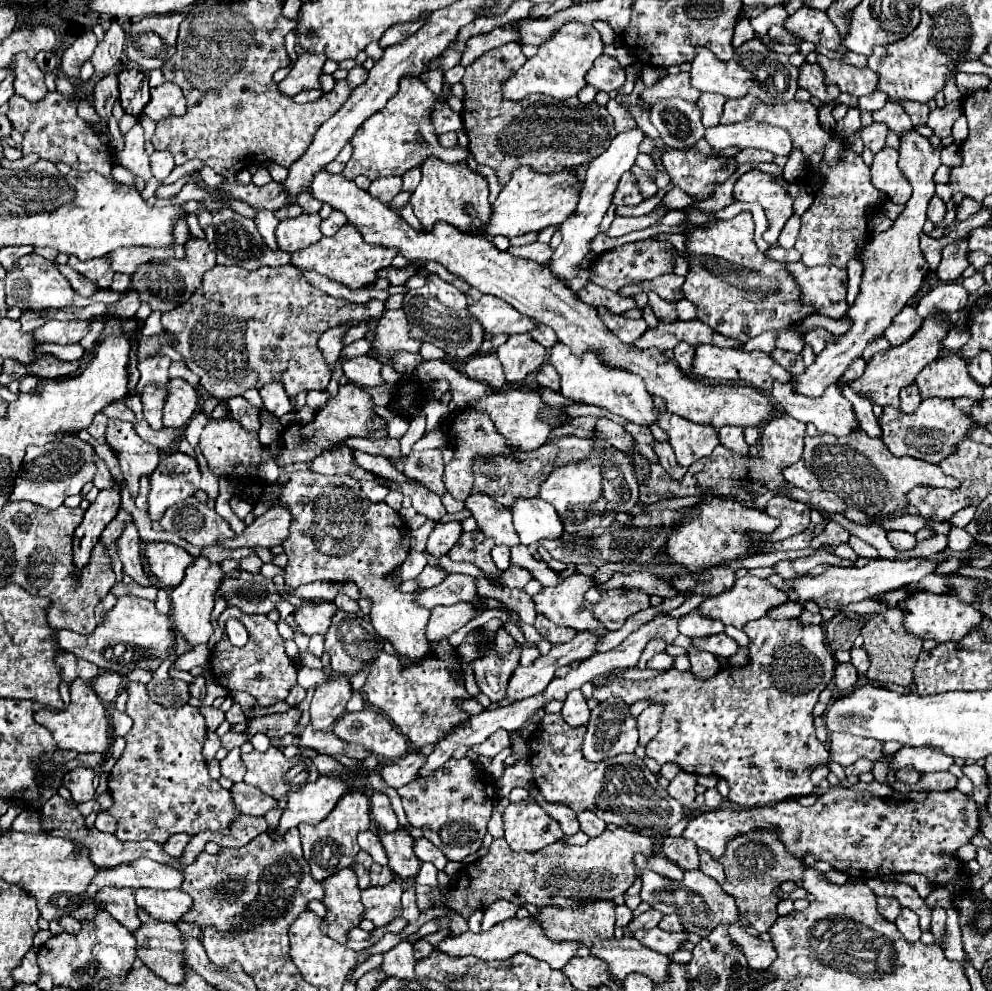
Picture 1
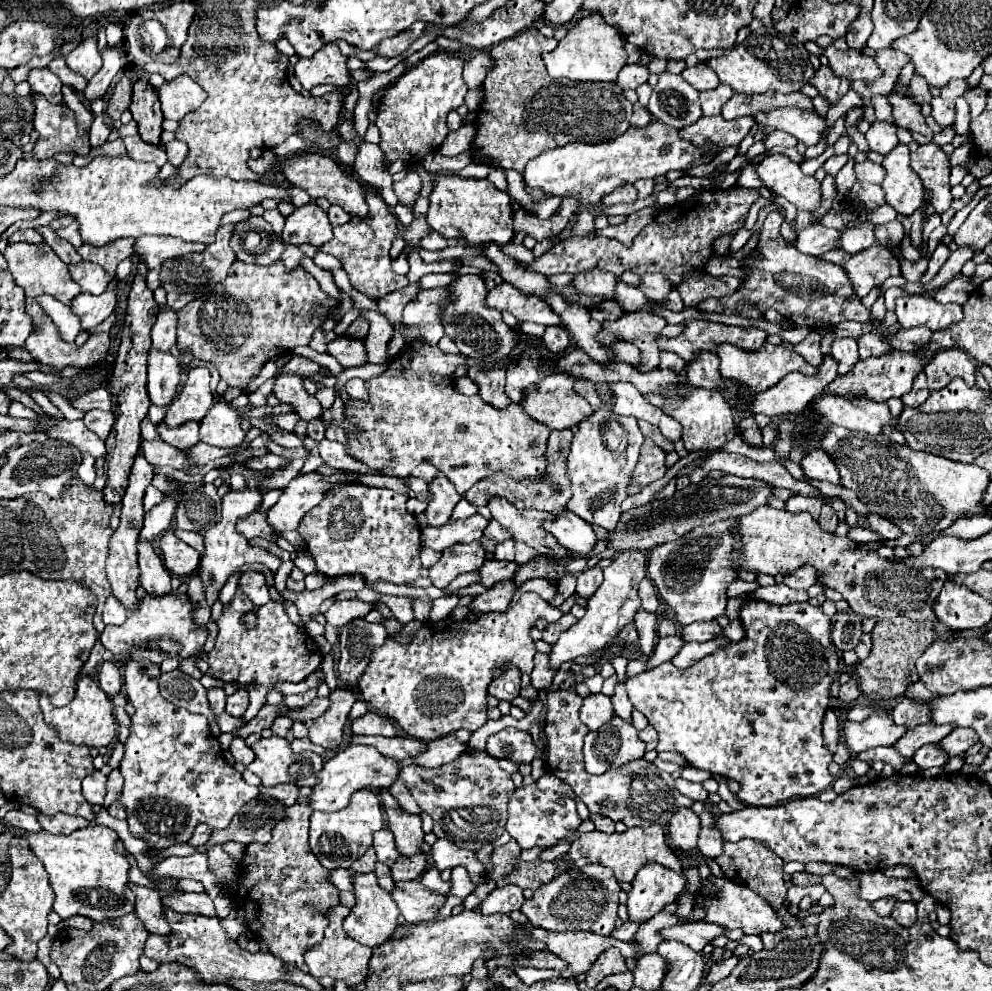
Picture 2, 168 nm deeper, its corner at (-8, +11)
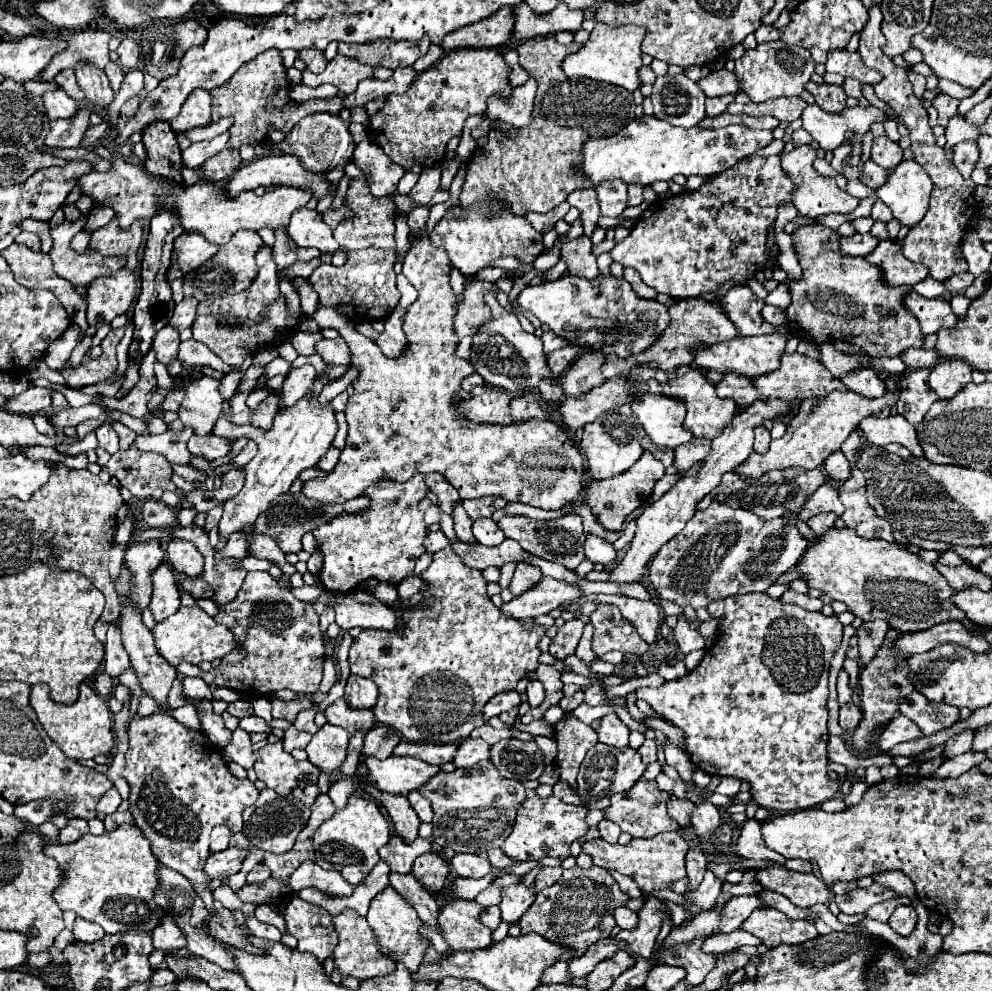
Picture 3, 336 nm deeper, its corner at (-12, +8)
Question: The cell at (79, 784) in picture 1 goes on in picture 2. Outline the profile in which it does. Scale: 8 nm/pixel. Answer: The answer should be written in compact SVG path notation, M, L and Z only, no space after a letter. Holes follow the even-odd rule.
M94 770L92 774L88 774L82 780L82 794L84 794L84 798L90 804L100 804L102 806L102 800L104 800L104 794L106 794L106 786L104 784L106 784L106 776L100 770Z

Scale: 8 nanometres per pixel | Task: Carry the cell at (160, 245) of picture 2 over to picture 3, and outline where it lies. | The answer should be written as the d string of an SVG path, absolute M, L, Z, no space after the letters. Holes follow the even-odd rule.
M182 233L174 245L174 253L178 255L178 265L180 265L182 273L190 273L190 271L198 269L216 251L218 251L218 245L206 241L200 233L192 233L192 235Z

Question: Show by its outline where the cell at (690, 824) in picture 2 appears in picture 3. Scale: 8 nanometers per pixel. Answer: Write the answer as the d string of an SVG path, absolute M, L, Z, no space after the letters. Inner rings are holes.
M670 795L668 799L668 815L680 823L680 827L686 827L690 823L690 813L694 811L694 803L688 799L678 799L676 795Z

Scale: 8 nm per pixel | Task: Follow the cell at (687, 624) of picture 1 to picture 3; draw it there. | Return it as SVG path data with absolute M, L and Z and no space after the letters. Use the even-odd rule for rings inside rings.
M712 501L708 509L696 511L686 527L660 547L660 551L650 561L650 581L662 599L670 599L680 607L692 605L698 609L712 601L738 595L738 591L766 591L780 575L792 571L800 563L808 547L808 539L802 537L794 521L786 517L766 521L756 513L750 513L750 509L732 509L726 503Z

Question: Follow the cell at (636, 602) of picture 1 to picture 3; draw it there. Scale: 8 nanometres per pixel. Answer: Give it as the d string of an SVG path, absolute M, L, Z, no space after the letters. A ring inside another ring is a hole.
M774 399L758 401L758 403L742 409L732 419L730 427L726 427L726 431L722 431L722 435L712 441L710 453L704 457L700 471L696 475L678 479L678 483L670 491L666 491L658 501L648 505L648 509L644 509L644 513L638 517L638 529L636 529L636 535L634 535L634 539L630 543L630 549L626 551L624 559L616 565L616 569L610 573L610 581L616 581L616 583L634 583L634 581L638 581L644 575L648 561L656 555L656 551L668 539L672 539L674 535L678 535L678 531L684 529L684 525L694 515L696 505L714 487L718 487L722 475L728 473L728 471L734 471L740 463L744 463L748 459L748 455L752 453L752 429L762 425L764 419L778 419L778 417L786 415L788 411L790 411L790 407L786 407L786 403L774 403Z

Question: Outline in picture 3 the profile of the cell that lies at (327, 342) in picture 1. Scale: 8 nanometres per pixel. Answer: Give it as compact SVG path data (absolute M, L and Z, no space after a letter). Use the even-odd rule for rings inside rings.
M294 331L290 335L290 343L298 351L298 355L312 355L314 343L320 339L322 339L320 333L310 333L310 331Z

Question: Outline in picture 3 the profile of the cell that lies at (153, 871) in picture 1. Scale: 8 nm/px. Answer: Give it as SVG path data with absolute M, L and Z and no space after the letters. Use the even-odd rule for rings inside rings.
M228 847L226 851L212 853L210 859L206 861L206 875L212 879L222 879L238 873L242 869L242 861L248 857L248 849L238 849L238 847Z

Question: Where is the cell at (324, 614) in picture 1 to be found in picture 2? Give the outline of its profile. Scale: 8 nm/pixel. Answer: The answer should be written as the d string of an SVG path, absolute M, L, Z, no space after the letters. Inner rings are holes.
M338 600L330 606L330 610L324 614L326 616L326 622L336 626L336 628L342 628L344 624L348 624L350 620L358 618L358 616L366 616L374 606L368 604L368 602L360 602L360 600Z

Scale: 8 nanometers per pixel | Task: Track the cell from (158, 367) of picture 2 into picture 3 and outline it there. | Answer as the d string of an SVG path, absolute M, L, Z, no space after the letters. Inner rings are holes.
M166 325L162 327L156 335L154 335L154 343L152 343L152 349L156 353L156 359L164 365L168 365L172 359L176 359L178 355L178 345L180 345L180 333Z

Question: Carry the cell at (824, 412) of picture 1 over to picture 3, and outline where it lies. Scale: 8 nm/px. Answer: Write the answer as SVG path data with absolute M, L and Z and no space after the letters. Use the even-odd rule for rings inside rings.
M890 415L886 419L866 417L858 429L874 445L884 447L888 443L900 443L906 449L910 449L910 453L914 457L924 457L924 451L916 437L916 429L910 427L910 423L906 423L906 419L902 419L902 415Z

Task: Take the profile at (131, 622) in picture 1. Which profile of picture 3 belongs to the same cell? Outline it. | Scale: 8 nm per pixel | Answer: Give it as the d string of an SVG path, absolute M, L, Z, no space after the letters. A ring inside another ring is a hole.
M198 605L180 607L178 613L170 615L170 619L158 623L154 627L154 641L156 641L158 653L174 667L180 661L188 661L192 665L198 665L202 661L222 659L224 655L228 655L232 651L244 653L242 643L232 635L232 631L226 625L214 623L214 619L210 615L206 615Z

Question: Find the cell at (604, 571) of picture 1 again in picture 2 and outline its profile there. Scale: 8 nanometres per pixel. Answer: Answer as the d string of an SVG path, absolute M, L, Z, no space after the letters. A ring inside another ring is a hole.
M594 566L594 568L586 568L584 572L576 574L578 578L578 586L576 586L576 592L582 596L582 598L588 598L596 592L596 588L602 584L602 568L600 566Z

